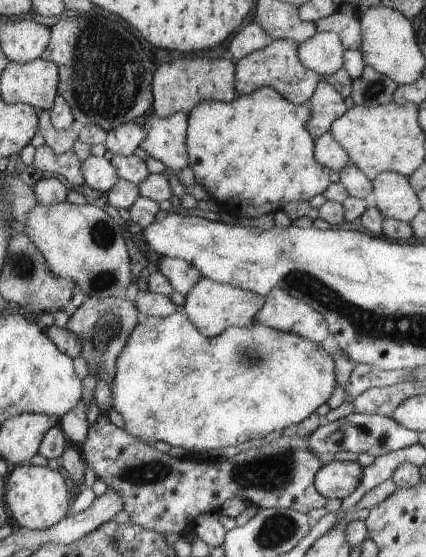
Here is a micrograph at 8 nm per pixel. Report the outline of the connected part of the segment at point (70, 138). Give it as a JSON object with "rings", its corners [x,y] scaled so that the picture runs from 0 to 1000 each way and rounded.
{"rings":[[[113,197],[94,201],[94,235],[106,251],[106,260],[134,276],[181,269],[181,255],[190,255],[188,237],[192,224],[174,223],[155,232],[134,233],[122,224],[120,205]]]}

